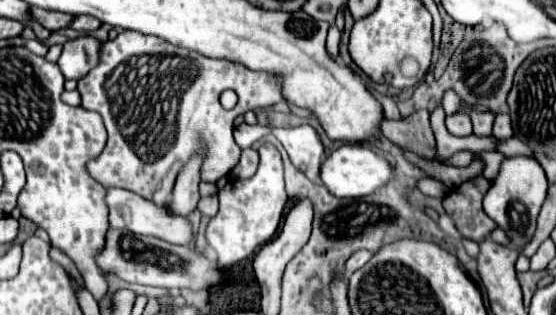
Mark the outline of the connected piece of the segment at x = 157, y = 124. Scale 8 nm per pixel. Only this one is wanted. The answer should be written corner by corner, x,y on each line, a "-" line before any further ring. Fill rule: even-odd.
121,31
115,41
101,43
101,59
97,67
79,81
77,89
81,93
81,105
89,111
97,111
103,117
109,133
103,153
89,163
91,177
95,177
105,187
129,189
159,207
165,207
179,171
193,155
201,151
199,139
205,145
201,179
215,183
239,163
241,147
233,139
235,117
251,109
273,107
275,103
285,101
283,79
279,75
271,75
267,71
249,71
241,63
211,59
197,51
175,47
171,43
157,43
157,37
137,31
-
223,89
233,89
239,95
239,101
231,111
223,109
219,103
219,95

